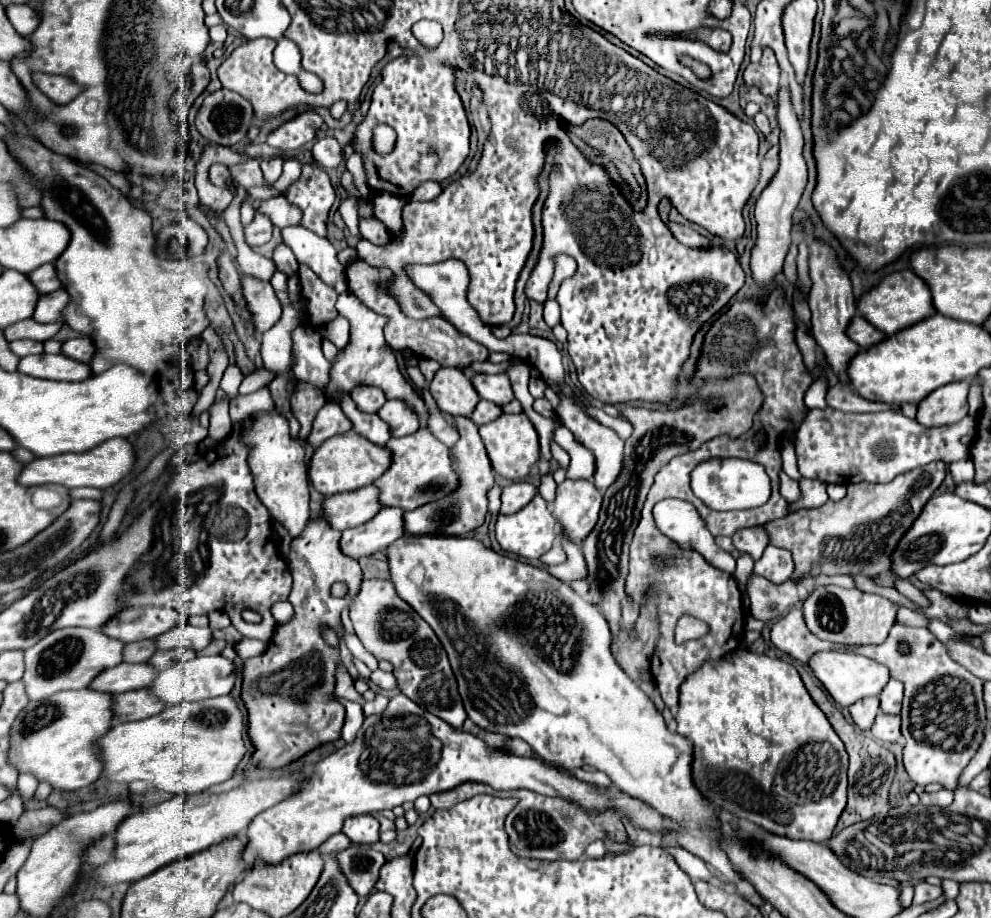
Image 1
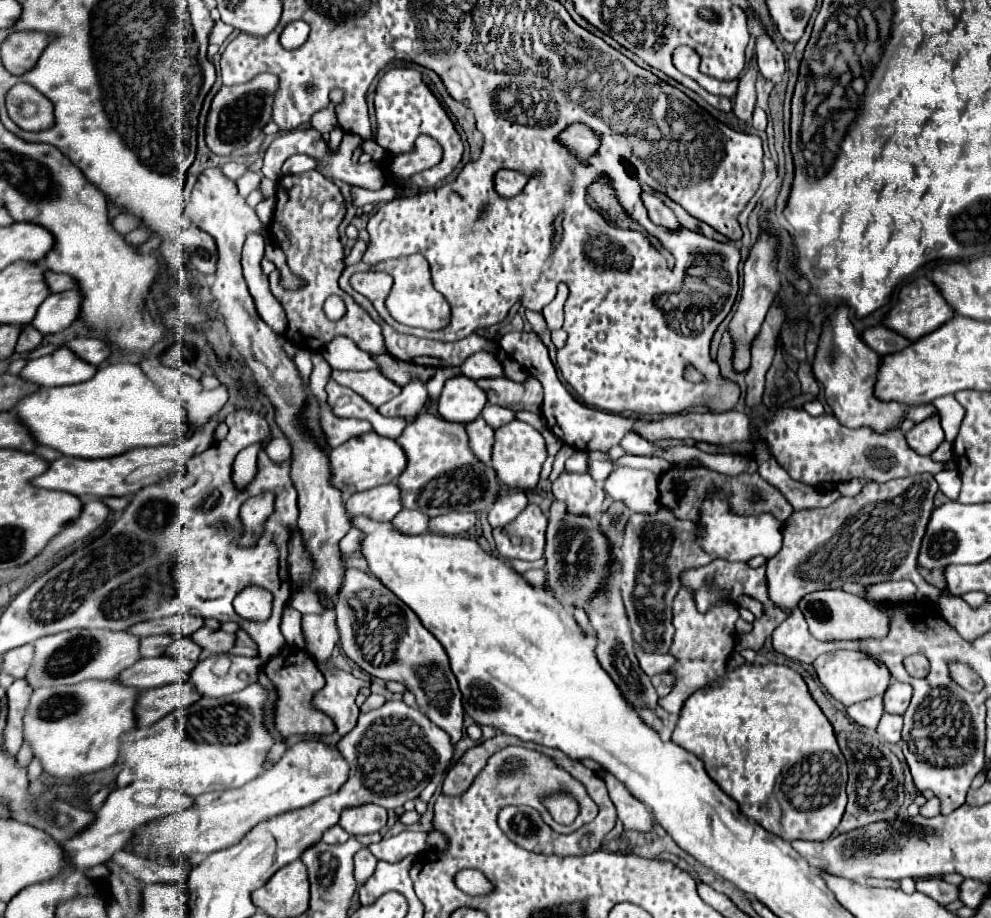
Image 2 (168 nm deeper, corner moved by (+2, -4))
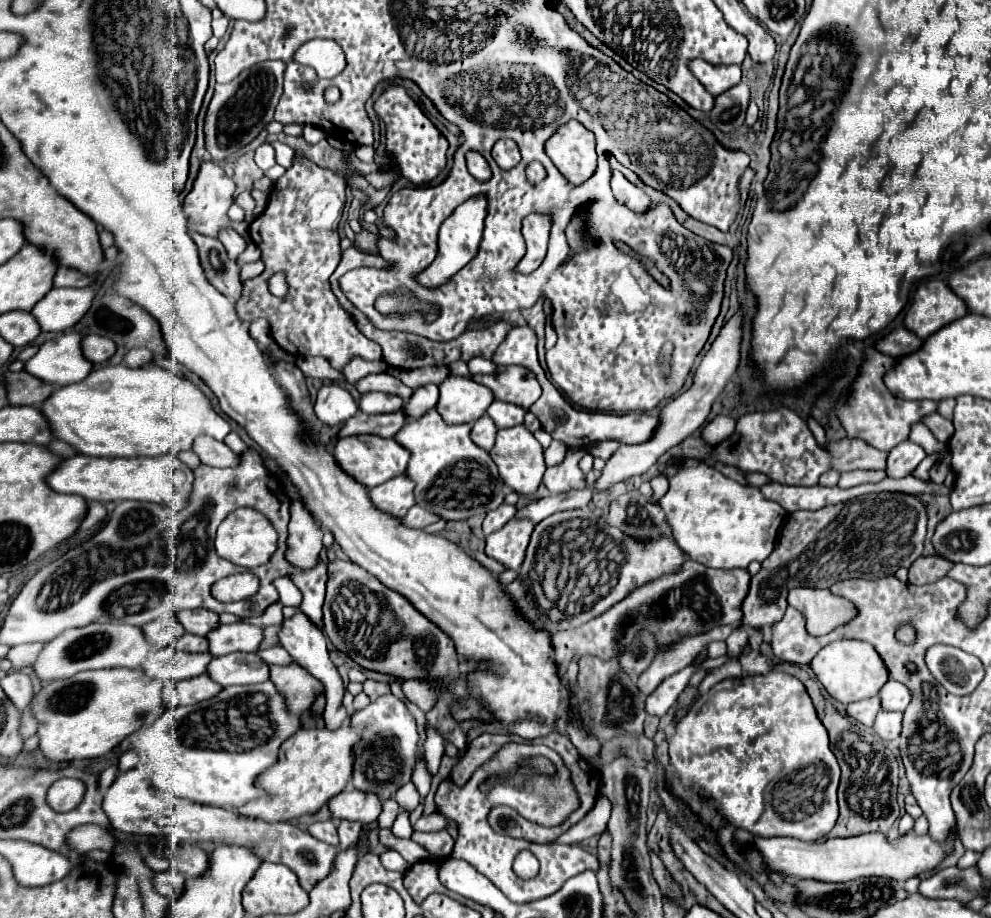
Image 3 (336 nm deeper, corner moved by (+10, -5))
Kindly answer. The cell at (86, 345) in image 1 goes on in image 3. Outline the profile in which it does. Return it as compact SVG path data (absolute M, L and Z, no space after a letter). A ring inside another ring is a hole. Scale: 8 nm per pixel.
M90 334L82 340L82 350L84 350L84 356L94 362L94 364L100 364L100 362L106 362L114 352L116 352L116 344L106 338L106 336L96 336L96 334Z

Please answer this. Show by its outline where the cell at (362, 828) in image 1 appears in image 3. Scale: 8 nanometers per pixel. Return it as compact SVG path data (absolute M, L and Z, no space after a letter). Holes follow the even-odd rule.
M342 790L330 802L330 812L334 820L350 818L362 824L374 822L382 812L382 802L376 794L366 794L360 790Z

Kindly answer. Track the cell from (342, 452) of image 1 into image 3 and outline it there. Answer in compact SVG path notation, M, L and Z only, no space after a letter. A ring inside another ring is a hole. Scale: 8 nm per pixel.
M360 434L360 436L340 438L334 448L334 458L338 458L338 464L346 470L346 474L350 474L352 478L358 478L358 482L362 482L364 486L374 488L394 476L404 474L408 460L410 460L410 452L392 438L380 438L374 434Z

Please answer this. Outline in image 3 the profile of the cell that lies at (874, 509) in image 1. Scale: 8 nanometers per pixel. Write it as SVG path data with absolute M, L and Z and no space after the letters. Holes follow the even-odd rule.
M904 492L864 494L834 506L824 506L814 512L798 510L788 514L774 552L762 562L762 570L750 580L748 596L742 602L740 626L762 630L764 626L780 622L786 612L786 592L794 586L830 588L832 582L842 578L882 578L886 574L894 574L902 566L910 568L910 564L922 556L926 522L928 516L924 504L916 496Z

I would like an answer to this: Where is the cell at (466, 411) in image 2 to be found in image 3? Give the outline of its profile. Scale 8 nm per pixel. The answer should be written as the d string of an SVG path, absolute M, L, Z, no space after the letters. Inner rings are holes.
M448 376L440 384L436 410L448 424L472 424L482 418L494 402L490 388L474 382L470 376Z

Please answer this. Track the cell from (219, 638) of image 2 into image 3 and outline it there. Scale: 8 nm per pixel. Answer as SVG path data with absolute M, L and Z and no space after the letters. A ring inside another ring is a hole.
M246 622L222 624L218 630L208 634L208 640L214 656L224 656L230 652L258 652L260 642L264 640L264 630Z

